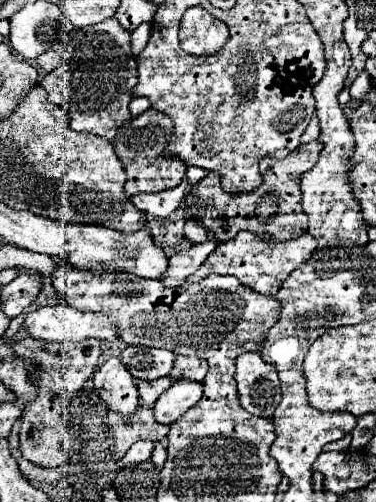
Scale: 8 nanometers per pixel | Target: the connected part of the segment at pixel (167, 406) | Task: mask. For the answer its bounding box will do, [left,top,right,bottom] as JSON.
[154,381,204,423]

